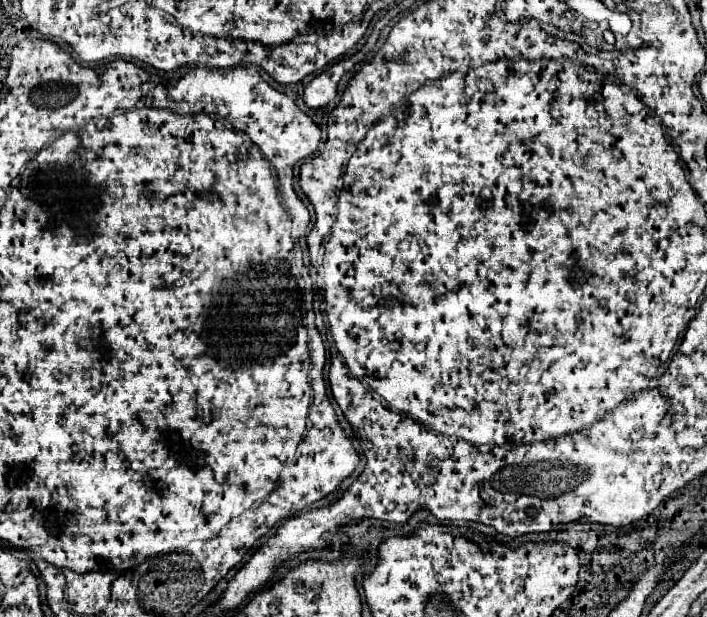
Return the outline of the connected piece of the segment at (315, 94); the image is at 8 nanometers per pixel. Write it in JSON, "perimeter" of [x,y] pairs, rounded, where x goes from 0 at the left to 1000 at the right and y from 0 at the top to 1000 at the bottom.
{"perimeter":[[[472,102],[461,115],[455,115],[450,125],[444,125],[433,138],[433,144],[430,144],[430,154],[427,154],[430,157],[430,167],[438,177],[453,177],[453,173],[464,170],[475,157],[478,135],[481,135],[481,128],[487,125],[489,115],[492,115],[489,105]]]}

